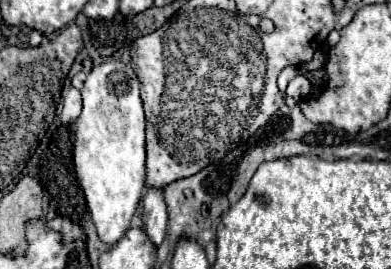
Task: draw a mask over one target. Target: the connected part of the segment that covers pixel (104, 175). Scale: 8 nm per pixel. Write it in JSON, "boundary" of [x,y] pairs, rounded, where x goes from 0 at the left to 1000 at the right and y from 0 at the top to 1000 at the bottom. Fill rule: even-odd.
{"boundary":[[[258,234],[248,242],[217,301],[212,323],[212,420],[192,472],[187,599],[197,665],[223,740],[223,777],[263,903],[299,903],[335,844],[335,807],[371,695],[371,428],[355,361],[355,301],[335,242],[320,234]]]}

